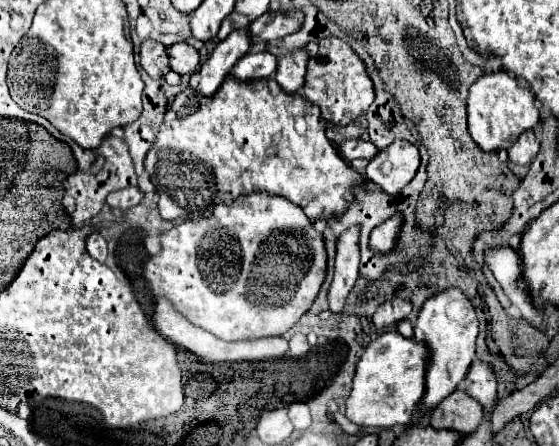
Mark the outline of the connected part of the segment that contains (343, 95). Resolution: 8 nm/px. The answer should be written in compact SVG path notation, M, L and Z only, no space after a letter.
M330 37L320 41L316 57L310 57L308 61L302 95L320 107L324 121L344 127L368 111L374 101L374 85L366 73L366 65L354 53L354 49L346 41Z

